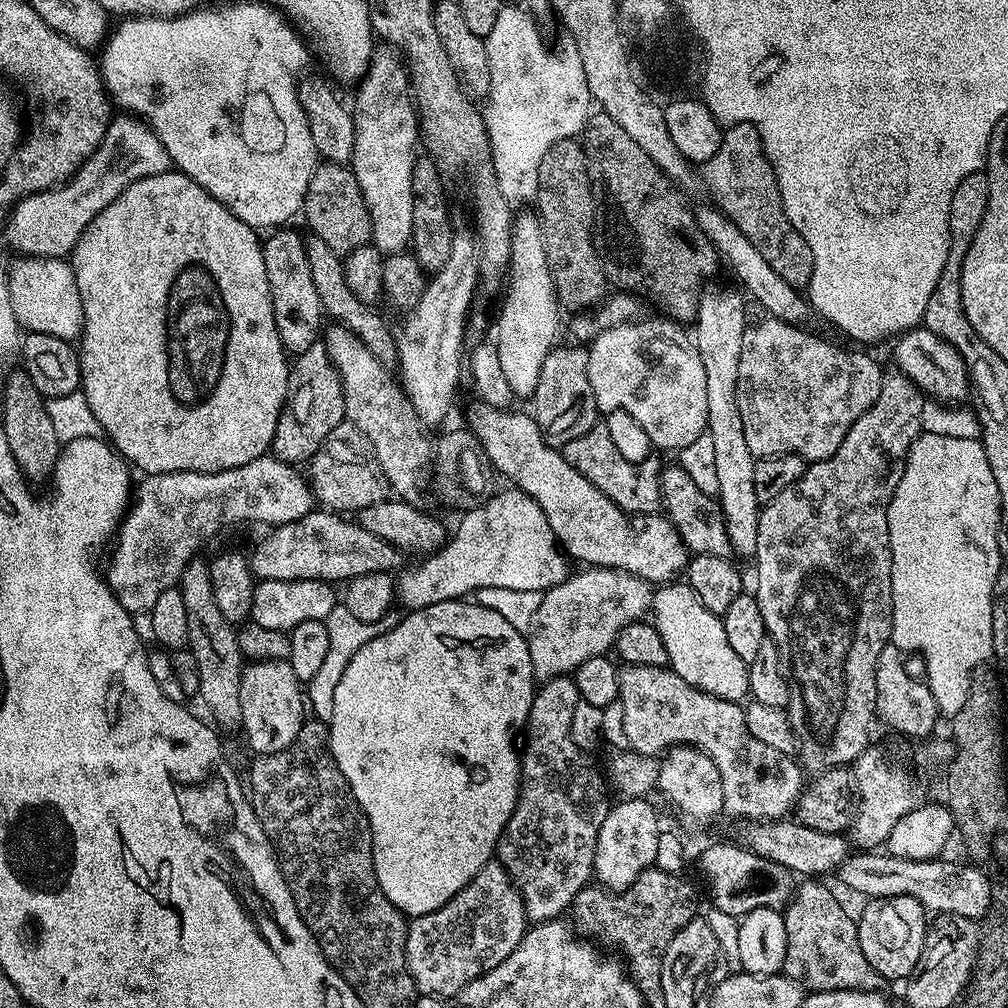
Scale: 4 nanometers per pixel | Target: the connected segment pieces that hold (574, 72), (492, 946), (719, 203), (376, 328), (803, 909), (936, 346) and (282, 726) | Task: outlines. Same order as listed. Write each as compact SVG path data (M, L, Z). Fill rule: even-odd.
M508 2L502 10L498 10L498 18L490 34L484 37L486 58L490 58L490 94L482 108L484 125L488 131L488 144L492 147L496 185L502 198L506 198L513 206L524 204L527 200L528 203L535 201L538 166L542 166L546 150L550 150L554 142L579 137L594 108L590 86L586 84L586 70L582 70L582 58L578 58L578 50L568 42L561 52L551 52L536 20L533 13Z
M493 858L450 902L430 914L411 917L406 934L406 966L420 996L453 996L474 978L494 970L522 942L530 921L522 894Z
M729 124L723 129L714 158L702 165L702 179L707 195L712 195L711 203L754 242L758 254L770 262L782 282L797 290L807 289L814 274L814 254L810 254L802 234L786 218L776 175L754 125Z
M309 235L305 239L306 259L310 262L310 274L314 277L314 290L318 290L318 298L320 299L320 307L325 313L332 315L331 319L335 323L343 324L345 328L361 340L366 346L366 350L370 350L370 354L374 354L374 358L378 358L378 362L382 362L386 366L392 366L397 363L396 358L396 341L397 337L388 329L388 324L375 311L373 305L363 304L358 298L354 298L354 294L350 290L350 286L346 286L346 274L344 273L344 262L342 257L330 250L330 246L326 246L326 242L322 242L322 238Z
M808 878L795 885L792 898L783 909L784 917L784 971L783 975L797 980L808 992L826 990L858 990L874 992L881 987L882 977L866 962L862 942L858 942L857 921L840 905L840 900L819 879Z
M917 326L908 332L901 332L893 344L896 344L892 348L892 356L896 359L895 367L910 377L925 397L942 405L956 406L964 402L960 400L970 396L970 381L964 359L954 346L950 346L950 342L938 338L938 334L929 328Z
M254 660L245 663L244 673L240 676L240 701L242 718L239 727L244 728L244 736L256 756L278 754L286 750L286 746L290 746L294 738L298 738L298 730L302 730L306 719L306 696L302 691L301 680L294 674L287 660Z

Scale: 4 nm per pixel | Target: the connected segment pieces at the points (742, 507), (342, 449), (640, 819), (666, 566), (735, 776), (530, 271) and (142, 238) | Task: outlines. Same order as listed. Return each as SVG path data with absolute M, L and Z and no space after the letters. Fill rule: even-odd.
M716 288L713 292L711 289L700 297L694 321L694 343L702 358L702 370L706 370L706 431L714 441L714 463L718 473L716 496L720 513L724 516L728 543L733 553L752 558L758 546L758 518L762 505L758 502L758 494L754 494L757 457L753 456L750 446L746 446L746 430L742 426L742 414L738 410L736 397L742 338L749 320L744 313L745 297L733 288Z
M345 422L330 430L320 449L312 455L310 467L312 495L325 509L337 514L356 514L366 506L374 506L374 502L389 499L388 479L378 466L370 442L352 424Z
M648 798L620 800L609 807L606 822L602 822L602 830L598 834L598 846L592 867L595 879L603 887L609 890L628 888L636 881L638 874L655 865L662 825L650 801L652 800Z
M475 403L468 408L466 424L484 448L489 465L499 475L501 472L510 483L517 484L523 495L534 498L534 502L542 506L542 514L546 514L546 522L550 522L550 530L554 530L557 544L573 561L581 560L584 566L626 570L656 586L675 581L679 577L676 575L679 572L681 575L687 569L690 559L688 547L684 545L676 527L668 521L667 515L624 512L617 504L610 502L610 498L606 498L606 494L602 494L594 482L582 478L582 474L578 474L578 470L566 462L561 449L552 448L545 442L535 416L527 411L512 412L508 408L495 408L492 404Z
M624 664L620 668L619 690L628 748L659 757L677 746L687 746L709 756L722 778L727 815L737 816L743 822L778 820L797 807L802 791L801 765L789 753L758 742L750 734L746 714L737 701L723 700L690 686L668 666Z
M532 210L515 217L512 237L512 259L510 270L514 272L508 301L505 302L500 317L496 320L494 343L498 350L498 360L510 382L513 397L530 398L538 386L538 374L542 374L542 362L557 343L556 331L560 328L562 309L556 297L556 287L546 262L546 250L542 242L540 221Z
M169 170L162 174L154 174L150 178L142 178L130 186L126 186L126 190L122 190L122 194L118 194L118 198L114 198L114 202L110 202L110 206L106 206L106 210L102 210L102 214L94 217L90 222L90 226L86 226L86 230L82 230L78 242L72 247L70 263L74 270L74 278L78 282L78 294L82 298L82 314L84 315L84 328L80 331L80 339L78 341L80 388L86 398L86 402L89 403L90 410L93 411L94 417L100 423L101 433L107 437L113 449L119 452L133 469L141 468L141 473L154 475L176 471L216 472L230 470L234 466L246 466L246 462L254 462L254 458L265 455L271 449L274 430L278 426L280 412L284 409L284 401L288 399L290 360L285 353L282 342L278 338L278 326L274 326L274 310L272 309L272 299L270 298L270 282L266 278L264 250L261 237L258 238L256 236L259 236L257 229L251 228L246 222L242 222L242 218L238 218L230 209L222 206L222 202L215 200L209 192L202 190L202 186L198 186L198 182L191 180L184 172Z

